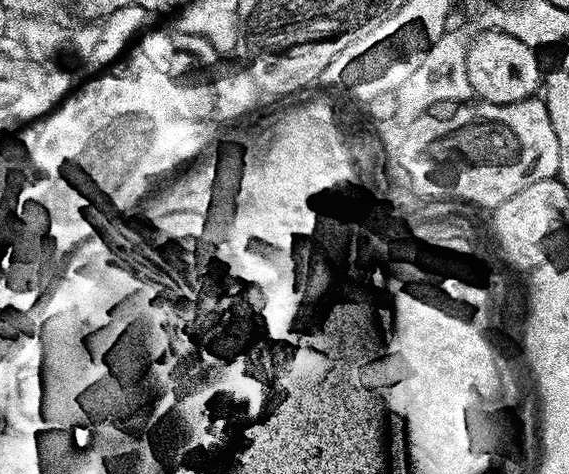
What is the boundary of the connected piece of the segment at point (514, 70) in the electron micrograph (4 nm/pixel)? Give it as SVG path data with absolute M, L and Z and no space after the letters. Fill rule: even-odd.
M480 31L468 51L468 74L474 95L488 104L512 104L532 99L545 80L544 69L535 65L535 56L536 49L509 38L509 34Z

